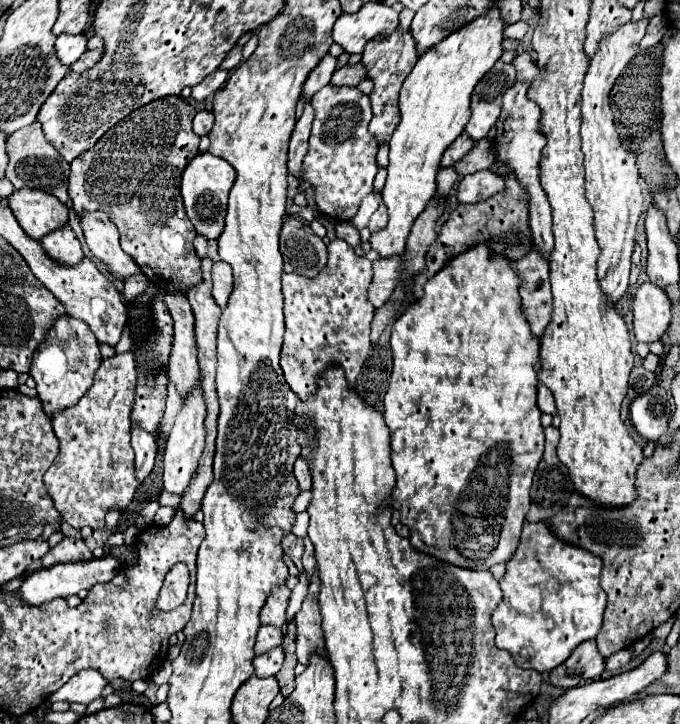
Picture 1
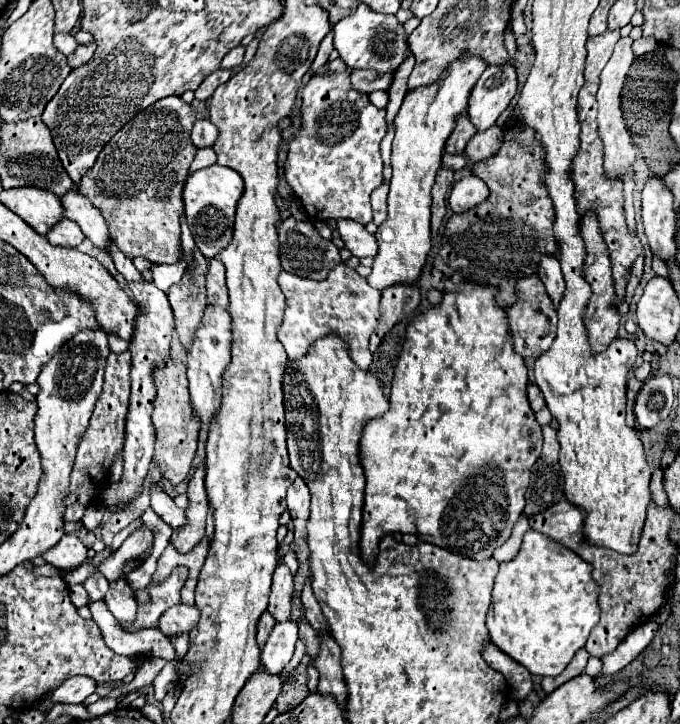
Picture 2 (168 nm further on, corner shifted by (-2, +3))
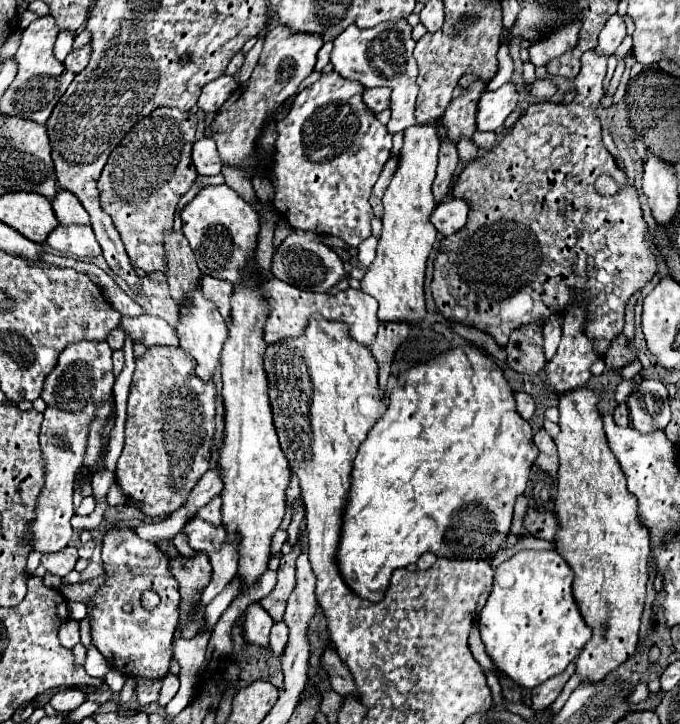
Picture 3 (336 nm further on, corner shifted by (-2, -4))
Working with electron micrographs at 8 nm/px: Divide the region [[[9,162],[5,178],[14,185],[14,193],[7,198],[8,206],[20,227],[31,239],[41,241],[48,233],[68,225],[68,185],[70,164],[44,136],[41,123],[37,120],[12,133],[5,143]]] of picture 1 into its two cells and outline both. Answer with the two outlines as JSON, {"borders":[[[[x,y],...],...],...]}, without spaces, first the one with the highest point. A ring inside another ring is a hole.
{"borders":[[[[34,120],[30,125],[21,127],[19,131],[9,135],[5,149],[9,158],[5,178],[11,181],[15,190],[38,189],[57,197],[62,203],[70,203],[68,194],[70,164],[60,156],[54,145],[46,140],[40,122]]],[[[24,188],[14,190],[7,200],[18,224],[31,239],[41,241],[48,233],[68,225],[70,205],[49,193]]]]}

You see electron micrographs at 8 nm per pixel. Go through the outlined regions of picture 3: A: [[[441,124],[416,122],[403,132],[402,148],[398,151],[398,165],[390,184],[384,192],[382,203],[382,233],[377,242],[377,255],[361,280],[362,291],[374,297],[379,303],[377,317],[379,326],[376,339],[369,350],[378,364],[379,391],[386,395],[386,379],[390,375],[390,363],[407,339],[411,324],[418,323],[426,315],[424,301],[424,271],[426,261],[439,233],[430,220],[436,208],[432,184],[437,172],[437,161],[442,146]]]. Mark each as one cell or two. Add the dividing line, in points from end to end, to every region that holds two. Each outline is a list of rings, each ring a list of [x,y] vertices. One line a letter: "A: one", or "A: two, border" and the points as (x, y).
A: two, border (379, 322), (401, 319), (410, 324)

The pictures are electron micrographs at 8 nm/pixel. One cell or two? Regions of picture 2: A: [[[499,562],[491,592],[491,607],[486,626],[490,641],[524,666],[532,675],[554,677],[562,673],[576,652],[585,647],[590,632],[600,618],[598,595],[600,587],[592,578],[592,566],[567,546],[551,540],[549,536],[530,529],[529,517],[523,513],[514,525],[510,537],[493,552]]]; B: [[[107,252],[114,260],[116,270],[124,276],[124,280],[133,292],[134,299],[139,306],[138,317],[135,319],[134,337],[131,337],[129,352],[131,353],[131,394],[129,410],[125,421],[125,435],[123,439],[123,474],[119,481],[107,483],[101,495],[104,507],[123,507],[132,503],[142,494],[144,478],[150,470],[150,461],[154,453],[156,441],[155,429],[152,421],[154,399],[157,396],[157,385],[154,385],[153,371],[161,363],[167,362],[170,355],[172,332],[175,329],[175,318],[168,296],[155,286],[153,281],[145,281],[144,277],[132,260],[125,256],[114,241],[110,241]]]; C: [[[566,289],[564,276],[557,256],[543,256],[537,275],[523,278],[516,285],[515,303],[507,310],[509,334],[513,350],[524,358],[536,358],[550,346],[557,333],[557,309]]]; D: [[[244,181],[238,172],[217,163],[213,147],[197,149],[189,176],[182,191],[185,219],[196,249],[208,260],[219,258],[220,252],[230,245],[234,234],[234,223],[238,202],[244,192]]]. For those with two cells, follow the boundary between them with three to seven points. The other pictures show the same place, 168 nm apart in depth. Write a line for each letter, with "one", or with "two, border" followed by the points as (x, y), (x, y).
A: two, border (529, 529), (521, 537), (517, 554), (513, 558), (499, 563)
B: one
C: two, border (538, 275), (546, 292), (556, 309)
D: two, border (216, 163), (214, 162), (207, 167), (197, 169), (189, 175)

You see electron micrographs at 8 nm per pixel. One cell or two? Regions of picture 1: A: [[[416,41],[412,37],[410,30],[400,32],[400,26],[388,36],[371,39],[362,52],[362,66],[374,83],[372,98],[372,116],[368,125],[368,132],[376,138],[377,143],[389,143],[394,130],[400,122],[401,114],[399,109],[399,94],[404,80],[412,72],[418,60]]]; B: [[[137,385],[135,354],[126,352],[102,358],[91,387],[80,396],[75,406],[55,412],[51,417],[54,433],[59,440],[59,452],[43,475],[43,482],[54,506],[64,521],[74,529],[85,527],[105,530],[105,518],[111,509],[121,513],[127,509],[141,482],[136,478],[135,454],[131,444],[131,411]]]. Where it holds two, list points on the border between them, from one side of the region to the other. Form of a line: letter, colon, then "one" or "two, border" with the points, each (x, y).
A: one
B: one

